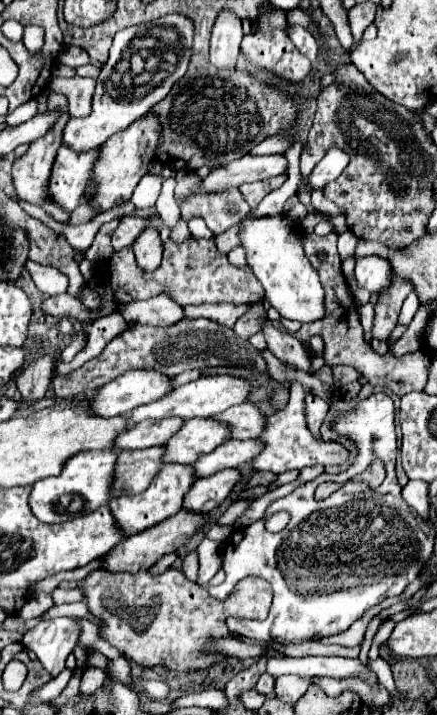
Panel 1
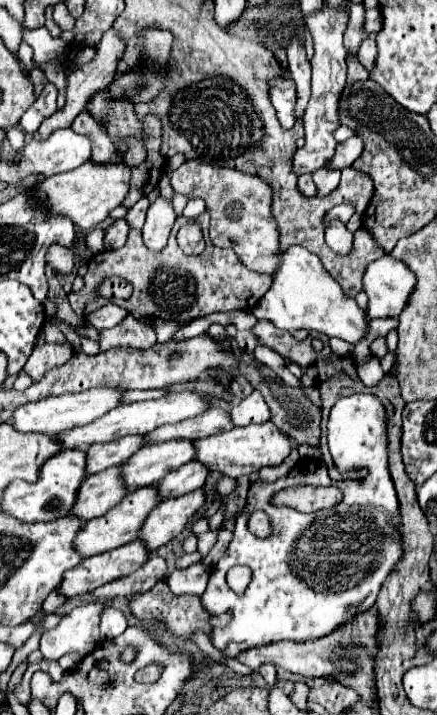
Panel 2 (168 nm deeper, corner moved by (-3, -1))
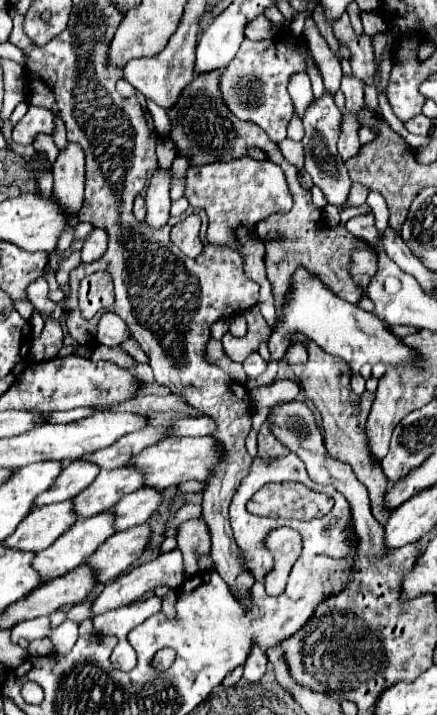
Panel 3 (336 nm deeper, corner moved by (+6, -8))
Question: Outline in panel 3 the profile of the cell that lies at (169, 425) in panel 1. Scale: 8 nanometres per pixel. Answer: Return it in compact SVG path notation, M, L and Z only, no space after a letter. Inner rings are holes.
M84 458L70 462L56 478L54 486L36 498L36 506L46 506L46 504L76 498L76 494L88 488L88 484L98 476L98 472L100 468L94 466L94 462L88 462Z

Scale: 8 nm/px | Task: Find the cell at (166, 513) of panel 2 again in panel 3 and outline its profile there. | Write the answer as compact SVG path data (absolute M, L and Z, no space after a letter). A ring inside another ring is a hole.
M150 524L132 526L132 530L122 530L112 534L90 558L88 566L96 572L98 582L106 582L124 574L150 544Z

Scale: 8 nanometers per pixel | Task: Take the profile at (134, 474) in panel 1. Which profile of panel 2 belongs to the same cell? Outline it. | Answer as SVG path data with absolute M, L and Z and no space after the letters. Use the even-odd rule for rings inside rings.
M109 467L109 471L101 471L83 481L67 517L91 521L117 505L127 493L129 491L121 491L121 483L117 483L117 467Z

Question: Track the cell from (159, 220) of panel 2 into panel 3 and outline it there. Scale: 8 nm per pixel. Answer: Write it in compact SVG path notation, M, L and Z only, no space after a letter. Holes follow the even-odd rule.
M166 170L152 176L146 188L146 220L148 226L160 228L168 224L170 218L170 178Z

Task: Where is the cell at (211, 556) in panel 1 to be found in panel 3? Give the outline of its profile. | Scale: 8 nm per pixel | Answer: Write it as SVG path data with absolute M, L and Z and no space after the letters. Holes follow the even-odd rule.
M148 596L136 604L106 612L94 620L94 630L100 636L116 636L118 640L122 640L136 624L140 624L146 618L150 618L152 614L160 612L160 604L162 604L162 598Z

